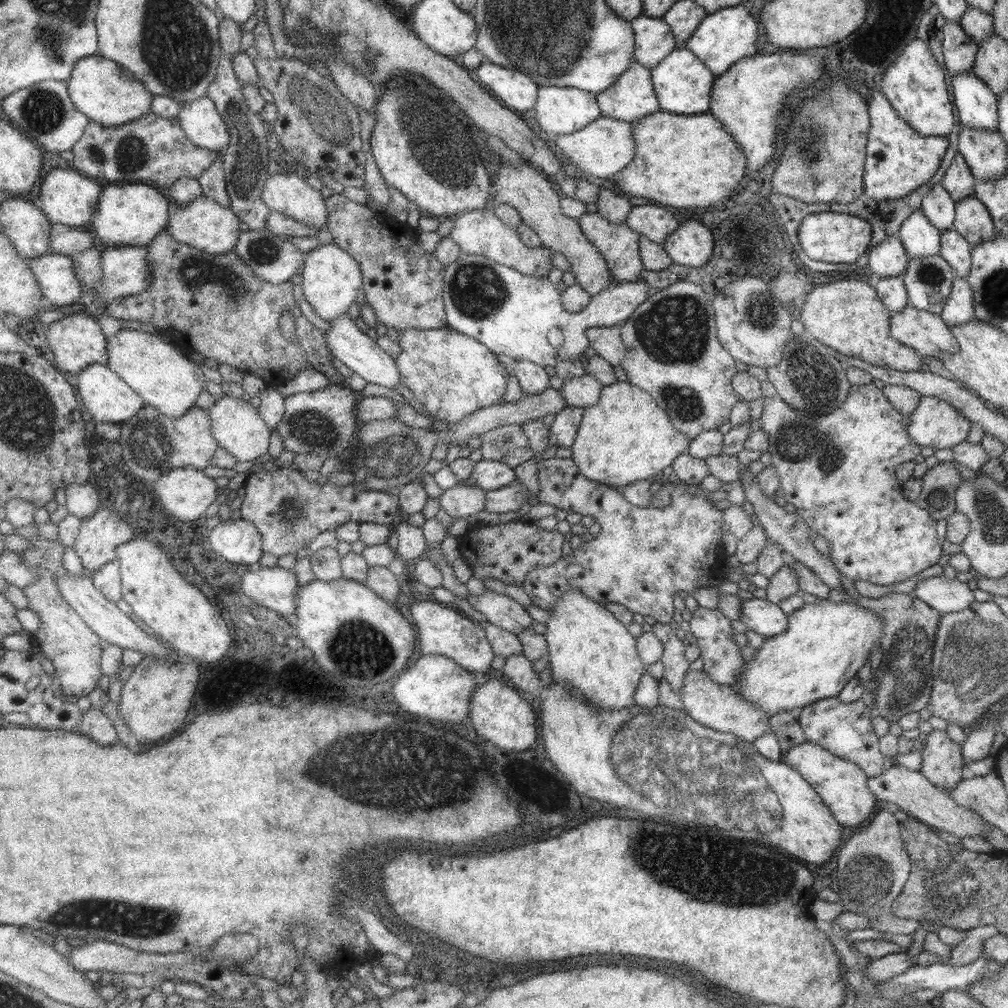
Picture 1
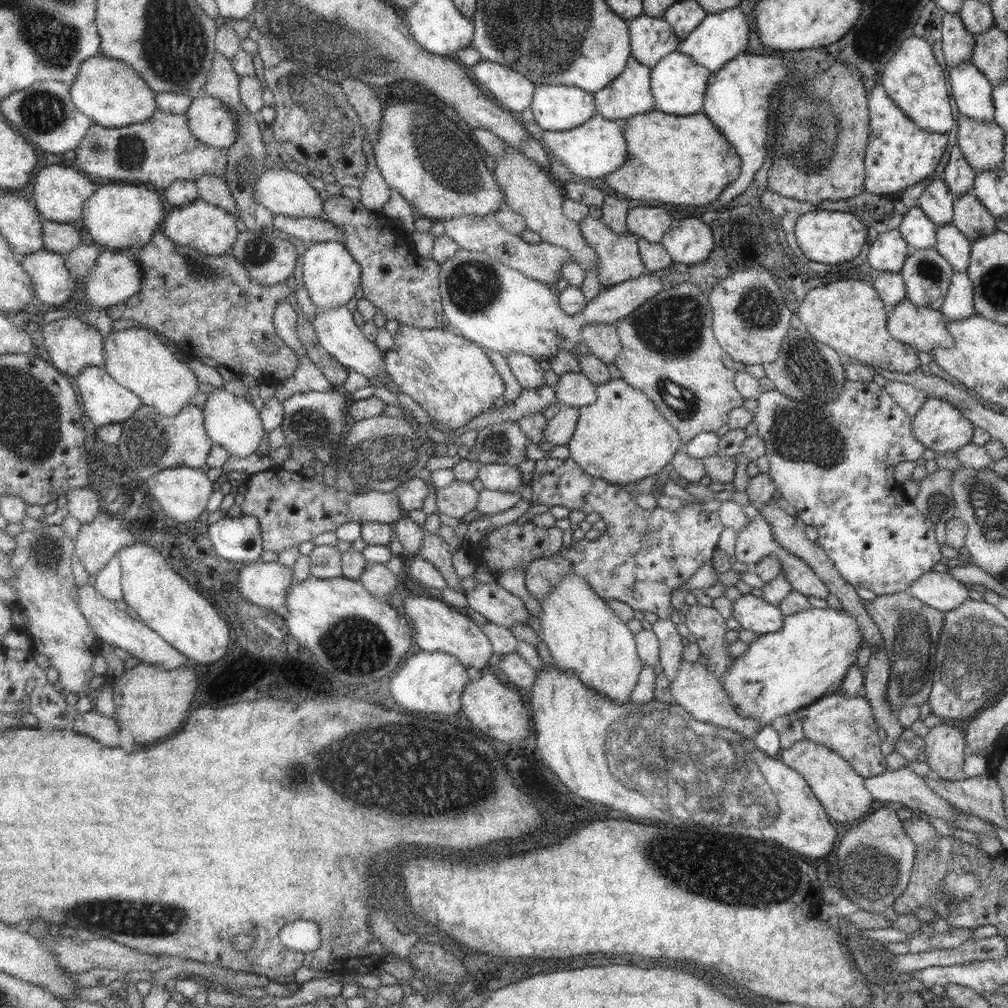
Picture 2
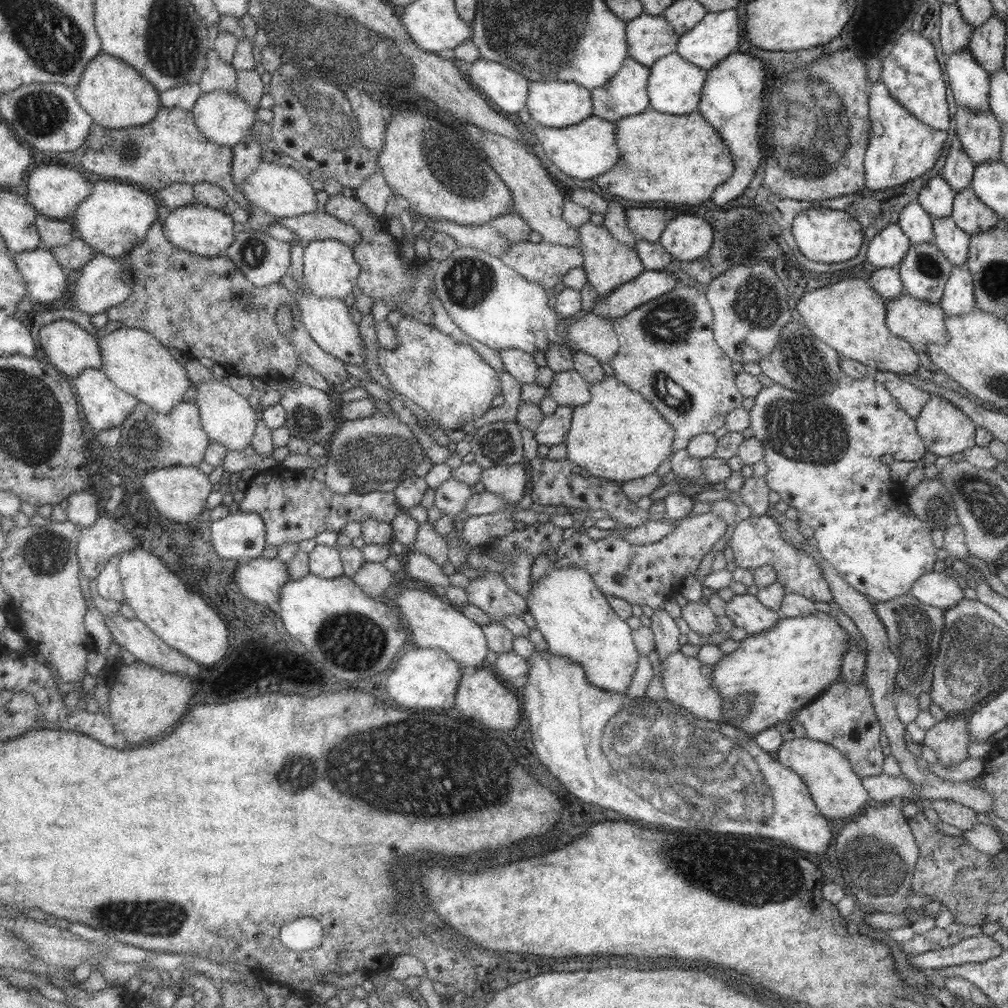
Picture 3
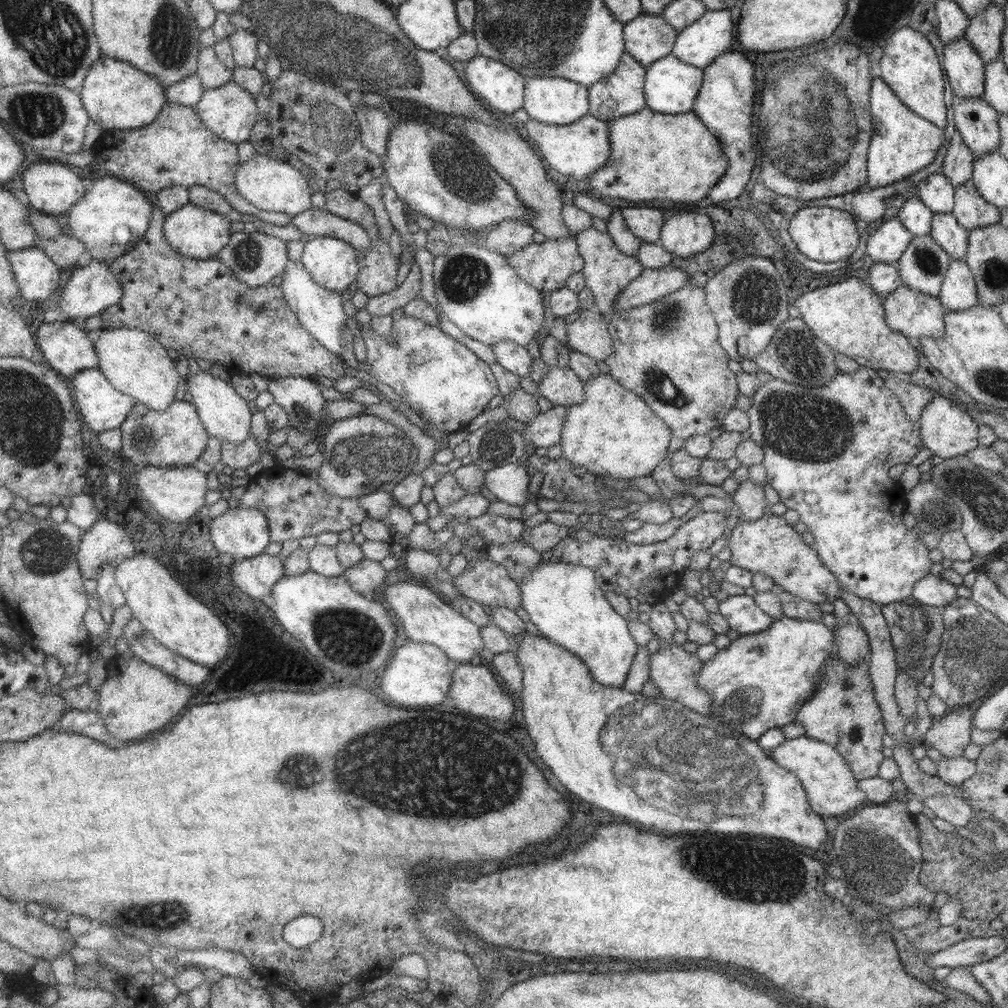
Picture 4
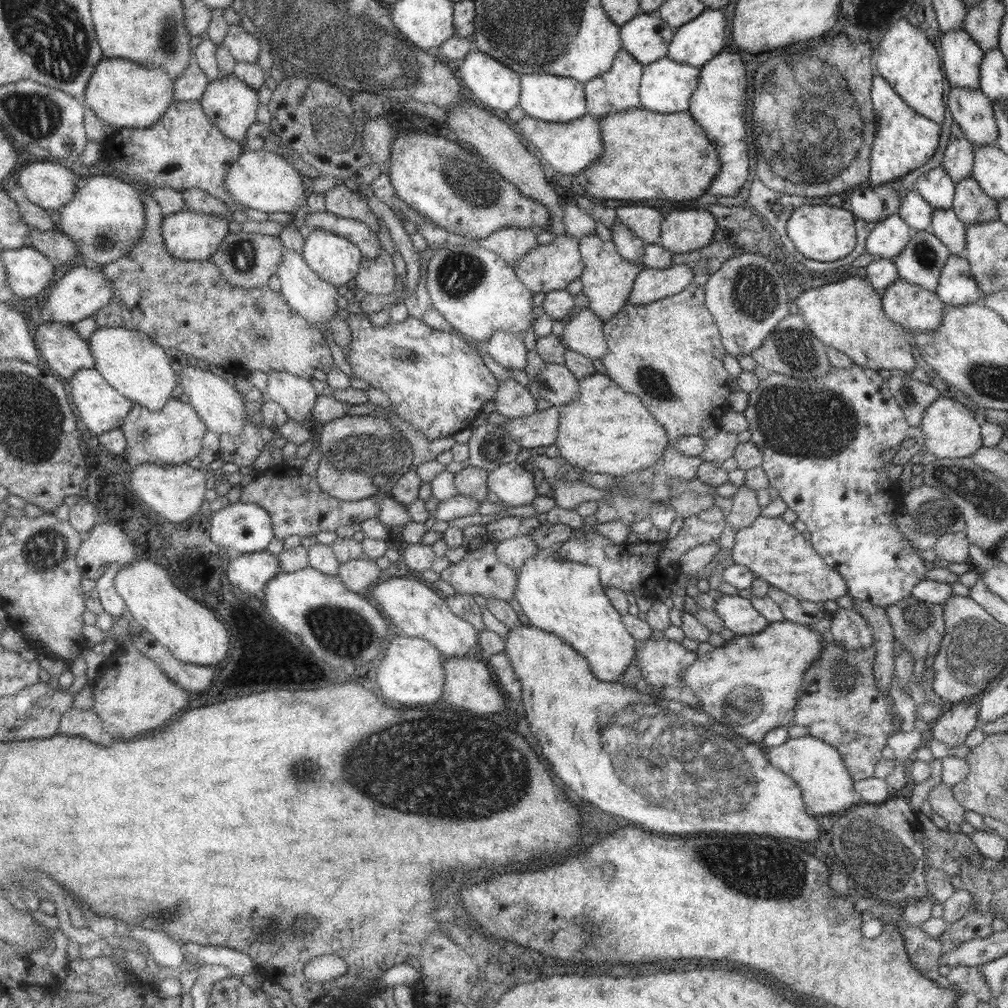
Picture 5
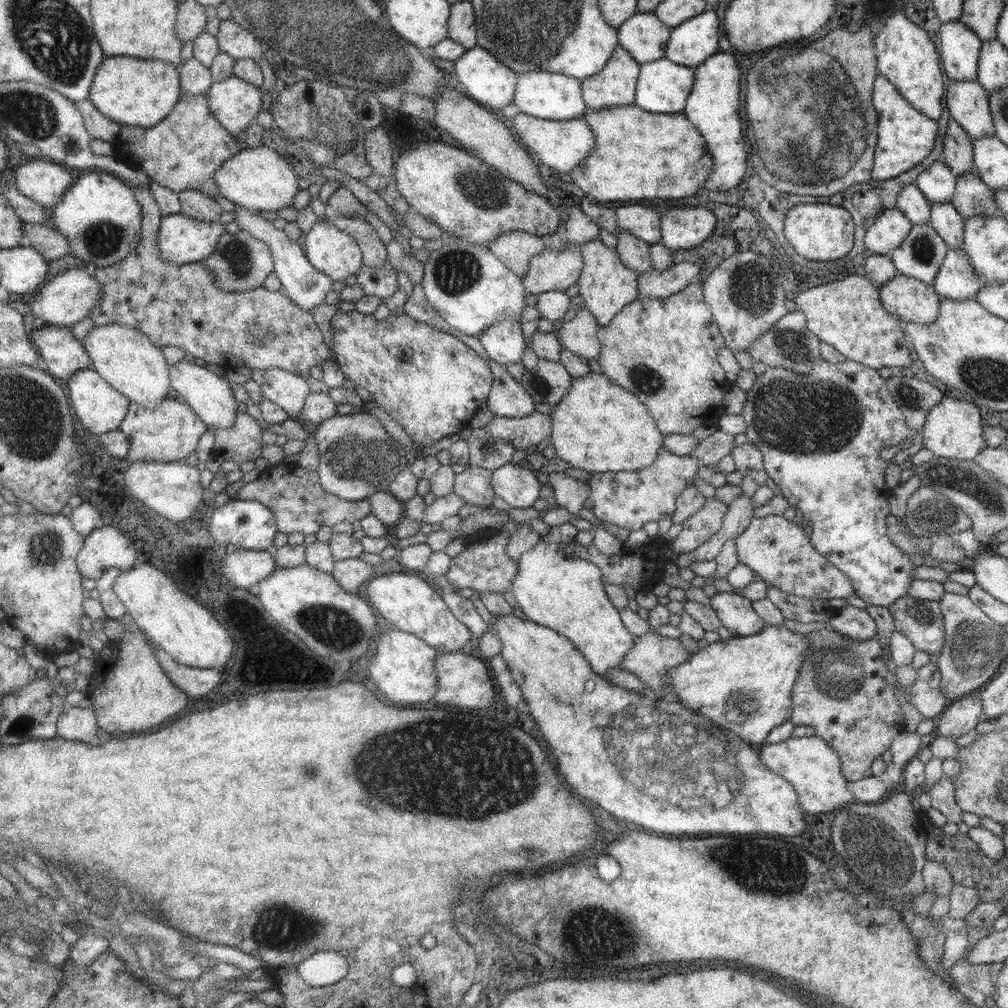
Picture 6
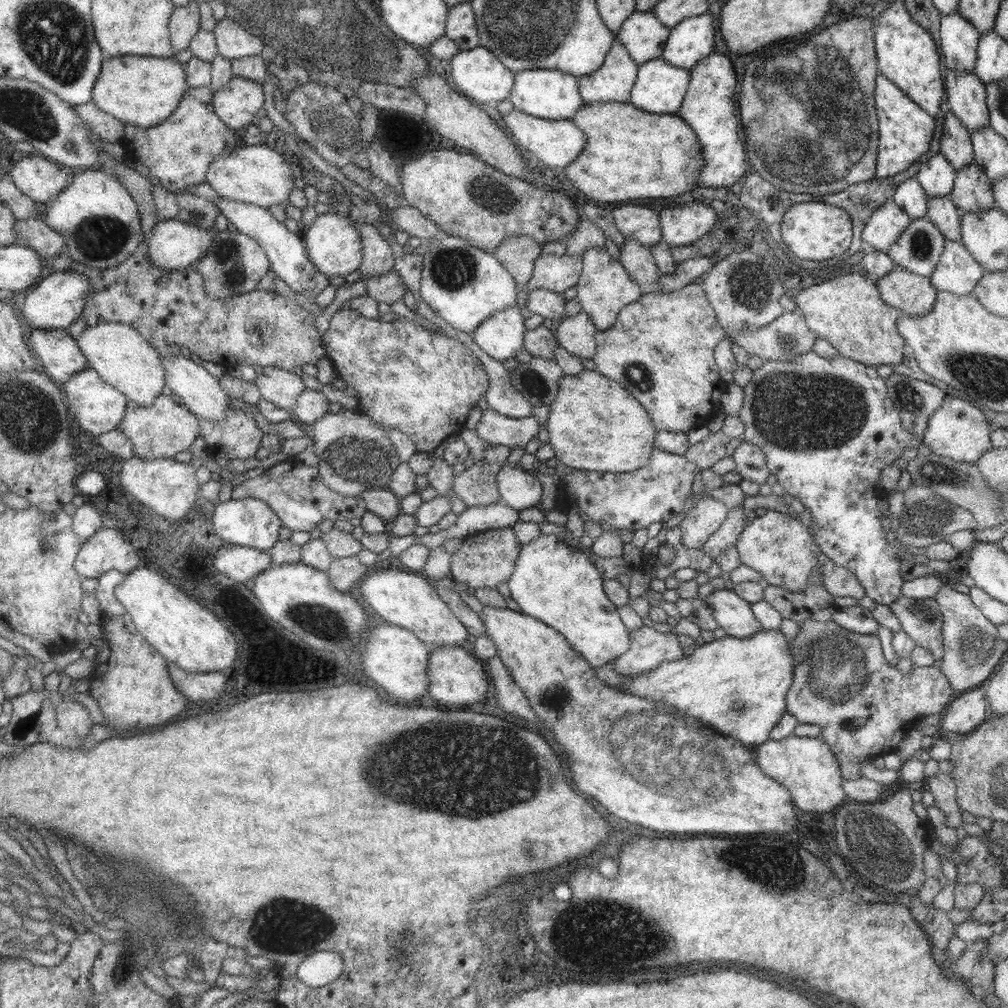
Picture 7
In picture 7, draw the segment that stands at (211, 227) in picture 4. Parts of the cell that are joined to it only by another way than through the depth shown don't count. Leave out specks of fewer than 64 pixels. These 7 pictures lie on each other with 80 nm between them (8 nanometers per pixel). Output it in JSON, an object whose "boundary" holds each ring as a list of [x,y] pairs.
{"boundary":[[[171,218],[155,224],[147,239],[147,258],[161,270],[188,269],[213,243],[217,232]]]}

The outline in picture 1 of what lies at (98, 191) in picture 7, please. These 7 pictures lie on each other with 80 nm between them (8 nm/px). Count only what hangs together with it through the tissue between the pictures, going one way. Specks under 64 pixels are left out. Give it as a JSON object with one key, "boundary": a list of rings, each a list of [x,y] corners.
{"boundary":[[[147,183],[109,185],[100,192],[97,207],[91,216],[93,234],[101,247],[148,246],[166,228],[169,212],[166,193]]]}

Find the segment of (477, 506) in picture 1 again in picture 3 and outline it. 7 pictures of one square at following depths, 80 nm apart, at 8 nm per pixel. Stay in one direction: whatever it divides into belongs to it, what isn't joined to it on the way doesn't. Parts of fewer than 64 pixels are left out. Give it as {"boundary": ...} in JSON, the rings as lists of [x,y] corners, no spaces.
{"boundary":[[[453,477],[439,485],[434,491],[434,505],[442,514],[451,516],[464,510],[467,501],[474,492],[472,487]]]}

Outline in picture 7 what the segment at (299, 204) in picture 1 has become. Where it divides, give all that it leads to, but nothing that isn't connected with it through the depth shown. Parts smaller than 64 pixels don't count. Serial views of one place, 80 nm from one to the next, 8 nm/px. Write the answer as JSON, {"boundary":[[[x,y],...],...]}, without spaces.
{"boundary":[[[247,144],[235,147],[229,154],[215,157],[207,169],[206,183],[219,197],[263,209],[287,202],[287,196],[294,187],[287,157],[265,145]]]}

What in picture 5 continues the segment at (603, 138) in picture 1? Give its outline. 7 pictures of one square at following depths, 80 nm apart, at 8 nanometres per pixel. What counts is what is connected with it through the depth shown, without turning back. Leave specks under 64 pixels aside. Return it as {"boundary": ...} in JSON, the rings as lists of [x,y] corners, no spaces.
{"boundary":[[[587,112],[571,122],[547,122],[531,117],[523,118],[521,122],[517,122],[517,126],[521,130],[519,135],[524,142],[533,144],[545,162],[548,162],[550,172],[575,176],[595,162],[603,150],[599,121]]]}

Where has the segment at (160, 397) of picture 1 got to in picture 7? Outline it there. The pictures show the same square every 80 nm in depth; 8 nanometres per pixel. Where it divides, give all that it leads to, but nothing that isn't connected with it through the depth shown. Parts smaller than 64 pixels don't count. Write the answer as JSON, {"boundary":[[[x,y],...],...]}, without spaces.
{"boundary":[[[98,323],[97,326],[85,327],[76,340],[77,348],[87,362],[87,368],[93,369],[107,384],[116,388],[139,406],[151,406],[166,387],[164,370],[161,366],[160,350],[152,348],[149,343],[131,326],[121,323]]]}

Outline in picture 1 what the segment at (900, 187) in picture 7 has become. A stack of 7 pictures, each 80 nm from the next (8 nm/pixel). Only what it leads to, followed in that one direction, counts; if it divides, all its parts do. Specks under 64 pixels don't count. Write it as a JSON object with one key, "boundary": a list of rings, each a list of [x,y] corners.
{"boundary":[[[914,211],[905,219],[898,234],[901,245],[910,259],[939,253],[941,231],[929,224],[927,218],[920,211]]]}

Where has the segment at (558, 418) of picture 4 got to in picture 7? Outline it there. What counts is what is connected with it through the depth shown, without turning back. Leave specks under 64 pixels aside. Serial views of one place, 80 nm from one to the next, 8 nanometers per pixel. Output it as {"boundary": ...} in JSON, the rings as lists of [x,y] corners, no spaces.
{"boundary":[[[490,408],[482,411],[479,422],[473,429],[479,438],[491,444],[524,448],[539,432],[539,420],[533,415],[506,417]]]}

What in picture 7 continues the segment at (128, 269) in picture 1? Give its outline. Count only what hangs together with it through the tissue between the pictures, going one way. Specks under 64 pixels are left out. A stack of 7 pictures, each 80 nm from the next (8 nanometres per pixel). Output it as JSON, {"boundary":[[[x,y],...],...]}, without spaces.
{"boundary":[[[53,272],[51,276],[43,274],[39,282],[21,295],[19,300],[21,316],[32,329],[66,329],[80,318],[88,300],[89,284],[87,278],[75,272]]]}

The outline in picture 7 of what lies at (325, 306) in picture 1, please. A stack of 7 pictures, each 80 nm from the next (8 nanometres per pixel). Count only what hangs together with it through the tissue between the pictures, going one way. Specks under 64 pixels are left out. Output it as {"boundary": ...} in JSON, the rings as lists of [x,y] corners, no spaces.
{"boundary":[[[325,213],[317,215],[314,222],[303,230],[301,238],[306,244],[306,254],[309,261],[315,265],[318,272],[329,276],[345,277],[360,268],[362,247],[359,232],[353,229],[353,224],[347,217],[339,214]]]}

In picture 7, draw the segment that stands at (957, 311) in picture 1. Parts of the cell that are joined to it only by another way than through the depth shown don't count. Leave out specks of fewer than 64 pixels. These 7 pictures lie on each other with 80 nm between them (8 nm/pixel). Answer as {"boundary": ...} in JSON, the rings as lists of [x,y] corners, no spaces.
{"boundary":[[[945,239],[941,257],[929,280],[936,291],[962,296],[972,293],[983,274],[982,266],[975,262],[961,242]]]}

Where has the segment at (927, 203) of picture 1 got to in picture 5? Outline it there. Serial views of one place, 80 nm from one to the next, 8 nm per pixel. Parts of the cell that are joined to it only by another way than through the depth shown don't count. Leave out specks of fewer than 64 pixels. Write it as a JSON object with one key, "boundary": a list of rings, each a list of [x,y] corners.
{"boundary":[[[941,166],[928,170],[920,176],[914,189],[917,194],[929,203],[931,209],[947,209],[952,207],[955,183],[951,182]]]}

